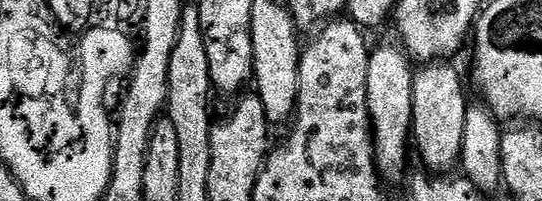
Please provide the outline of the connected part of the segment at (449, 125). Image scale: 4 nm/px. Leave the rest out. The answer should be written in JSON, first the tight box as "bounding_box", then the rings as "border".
{"bounding_box":[412,63,468,175],"border":[[[426,63],[415,72],[412,91],[414,127],[412,141],[418,145],[418,157],[434,175],[446,175],[459,164],[464,139],[464,119],[468,108],[462,77],[450,63]]]}

